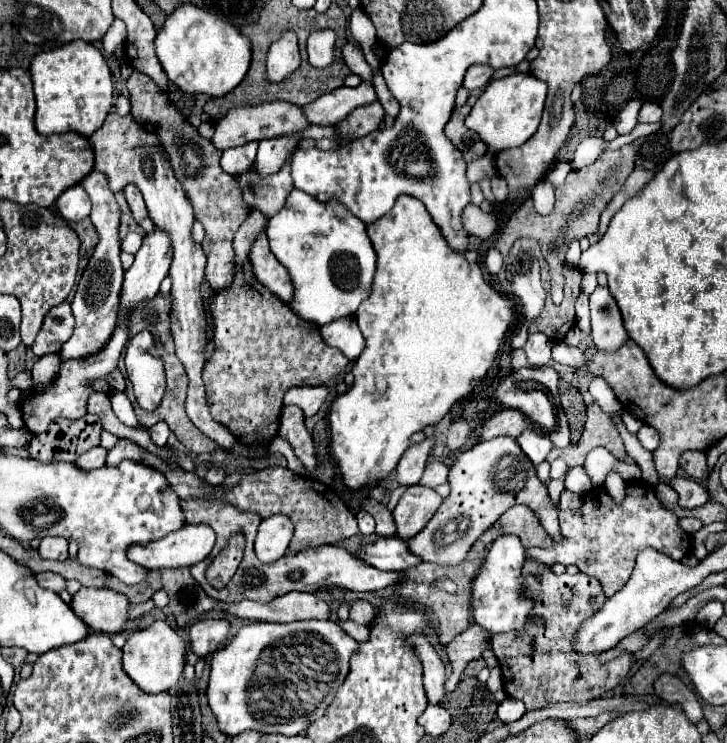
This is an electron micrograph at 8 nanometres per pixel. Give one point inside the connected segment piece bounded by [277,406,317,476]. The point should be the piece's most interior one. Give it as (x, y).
(292, 428)

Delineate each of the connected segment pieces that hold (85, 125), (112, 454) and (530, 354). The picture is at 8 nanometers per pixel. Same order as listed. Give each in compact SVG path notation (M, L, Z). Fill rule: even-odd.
M75 40L47 52L37 52L31 58L29 74L37 100L35 128L39 134L79 132L91 136L97 130L113 104L113 76L109 64L95 44Z
M119 438L117 444L109 450L107 466L115 466L121 460L137 460L137 462L143 462L143 464L149 464L149 466L157 466L159 470L165 468L165 464L157 456L153 456L151 452L147 452L145 448L137 446L135 442L131 442L127 438Z
M533 332L523 346L531 366L545 366L551 360L551 340L543 332Z

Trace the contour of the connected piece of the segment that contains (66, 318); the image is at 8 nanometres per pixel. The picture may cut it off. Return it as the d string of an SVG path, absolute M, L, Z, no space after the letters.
M69 302L55 306L55 310L51 310L51 314L47 314L47 318L43 322L43 330L39 330L39 338L31 346L33 354L45 356L51 352L59 352L63 342L73 334L73 326L75 326L75 320L73 320Z

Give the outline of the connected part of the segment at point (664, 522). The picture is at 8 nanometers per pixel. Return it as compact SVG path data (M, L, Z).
M643 480L629 482L627 498L621 506L609 498L605 488L595 488L585 494L581 512L559 512L561 534L565 536L565 542L555 542L551 550L529 548L527 558L535 558L547 566L577 564L581 572L593 574L603 584L605 594L611 596L627 584L637 554L643 548L655 548L673 560L681 560L691 551L691 536L679 528L677 520L679 518L671 510L663 508L655 496L655 490Z

